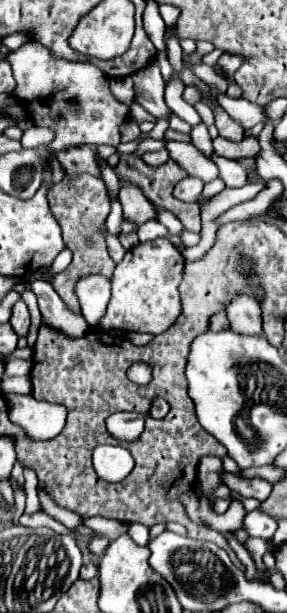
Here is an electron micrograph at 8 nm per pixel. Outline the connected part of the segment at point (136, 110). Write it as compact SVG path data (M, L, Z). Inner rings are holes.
M134 103L130 108L130 116L133 118L138 124L142 123L143 121L152 121L156 122L156 118L151 116L143 107L139 104Z

